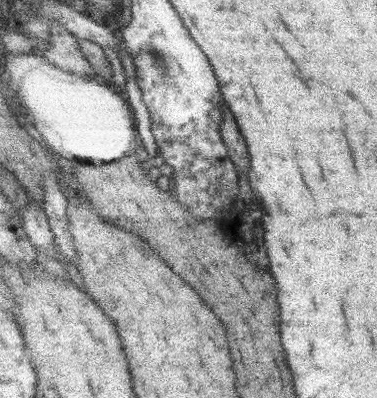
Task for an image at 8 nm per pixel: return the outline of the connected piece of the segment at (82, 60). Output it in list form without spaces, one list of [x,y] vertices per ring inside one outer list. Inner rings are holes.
[[[54,21],[51,23],[51,44],[43,51],[46,58],[65,71],[79,76],[98,79],[94,65],[85,57],[76,38],[64,25]]]

